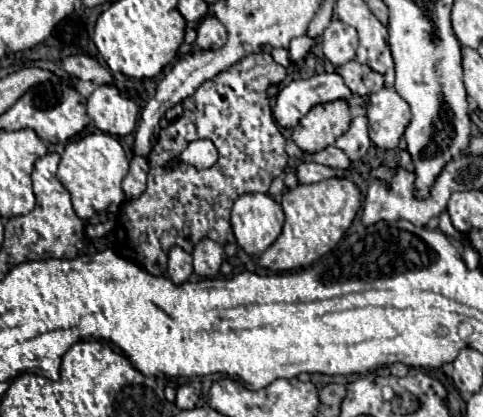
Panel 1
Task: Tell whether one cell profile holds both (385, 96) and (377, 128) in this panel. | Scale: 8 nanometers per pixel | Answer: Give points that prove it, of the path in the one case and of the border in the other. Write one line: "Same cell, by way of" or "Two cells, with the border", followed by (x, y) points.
Same cell, by way of (380, 115), (372, 121)

